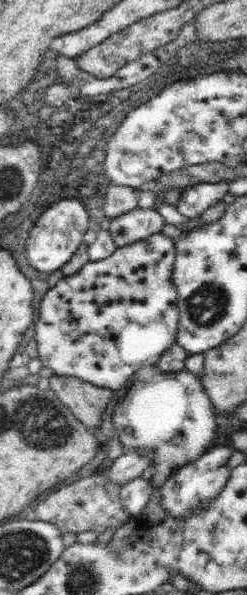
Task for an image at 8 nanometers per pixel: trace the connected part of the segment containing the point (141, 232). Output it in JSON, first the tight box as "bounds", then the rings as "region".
{"bounds":[110,208,164,247],"region":[[[134,208],[110,221],[110,234],[117,247],[123,247],[156,234],[164,226],[163,216],[153,208]]]}

